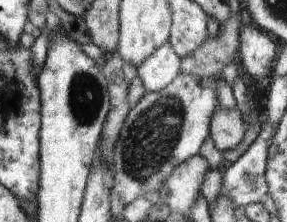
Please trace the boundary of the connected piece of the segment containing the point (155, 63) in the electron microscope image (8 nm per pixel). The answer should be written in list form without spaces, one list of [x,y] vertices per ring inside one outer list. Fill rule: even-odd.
[[[170,40],[158,45],[158,49],[150,57],[146,57],[146,61],[137,70],[147,92],[156,92],[168,87],[174,77],[181,73],[180,60],[174,53]]]

